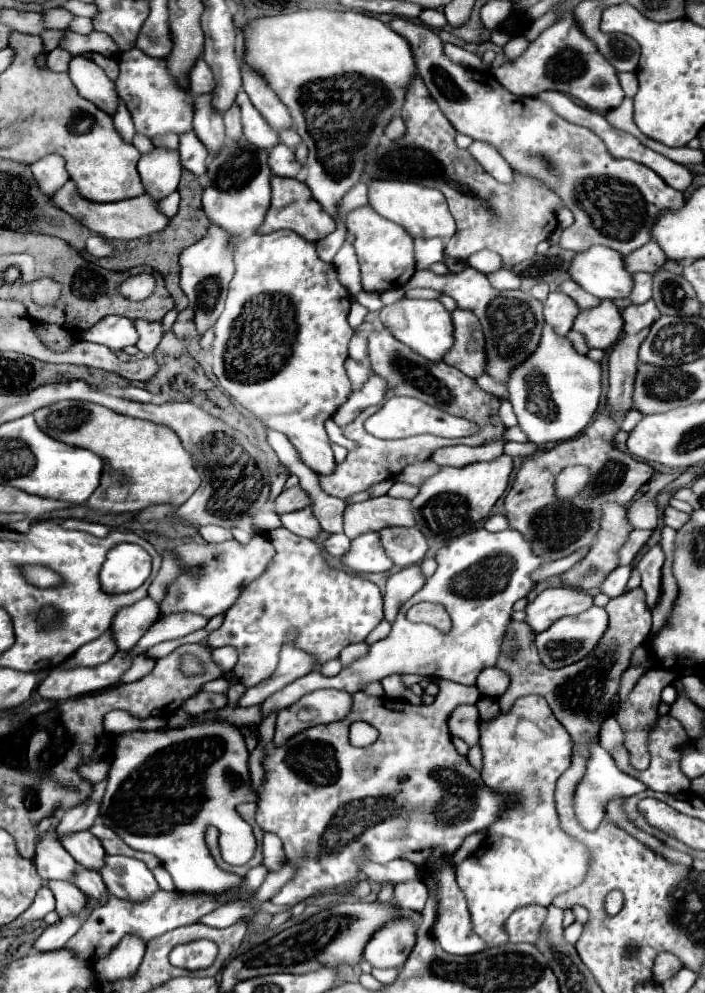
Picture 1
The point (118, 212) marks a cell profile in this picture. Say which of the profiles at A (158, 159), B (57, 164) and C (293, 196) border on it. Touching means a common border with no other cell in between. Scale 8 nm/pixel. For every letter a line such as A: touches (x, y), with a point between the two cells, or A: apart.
A: touches (150, 198)
B: touches (60, 187)
C: apart

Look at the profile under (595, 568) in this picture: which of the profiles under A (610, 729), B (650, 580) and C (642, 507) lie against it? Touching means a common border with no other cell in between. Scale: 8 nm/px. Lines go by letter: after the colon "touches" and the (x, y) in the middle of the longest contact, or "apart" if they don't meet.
A: apart
B: apart
C: touches (627, 520)

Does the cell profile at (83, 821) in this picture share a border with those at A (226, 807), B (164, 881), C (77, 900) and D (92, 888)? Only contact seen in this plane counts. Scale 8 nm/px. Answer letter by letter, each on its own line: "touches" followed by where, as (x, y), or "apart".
A: touches (99, 806)
B: apart
C: apart
D: apart

